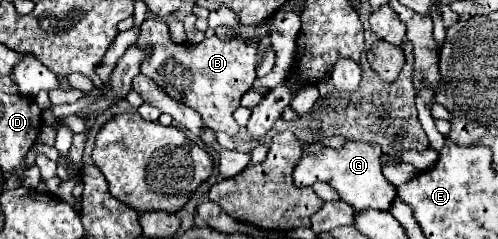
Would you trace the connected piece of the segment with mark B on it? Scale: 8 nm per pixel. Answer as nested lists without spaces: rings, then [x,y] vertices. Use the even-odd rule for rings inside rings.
[[[152,16],[140,26],[140,36],[134,44],[142,50],[150,50],[150,56],[140,64],[140,72],[160,84],[166,94],[194,108],[202,116],[202,122],[214,132],[234,136],[240,130],[232,114],[240,106],[242,94],[250,90],[256,80],[256,60],[260,56],[258,42],[248,42],[246,38],[220,40],[212,36],[199,44],[176,44],[170,38],[168,24]]]

